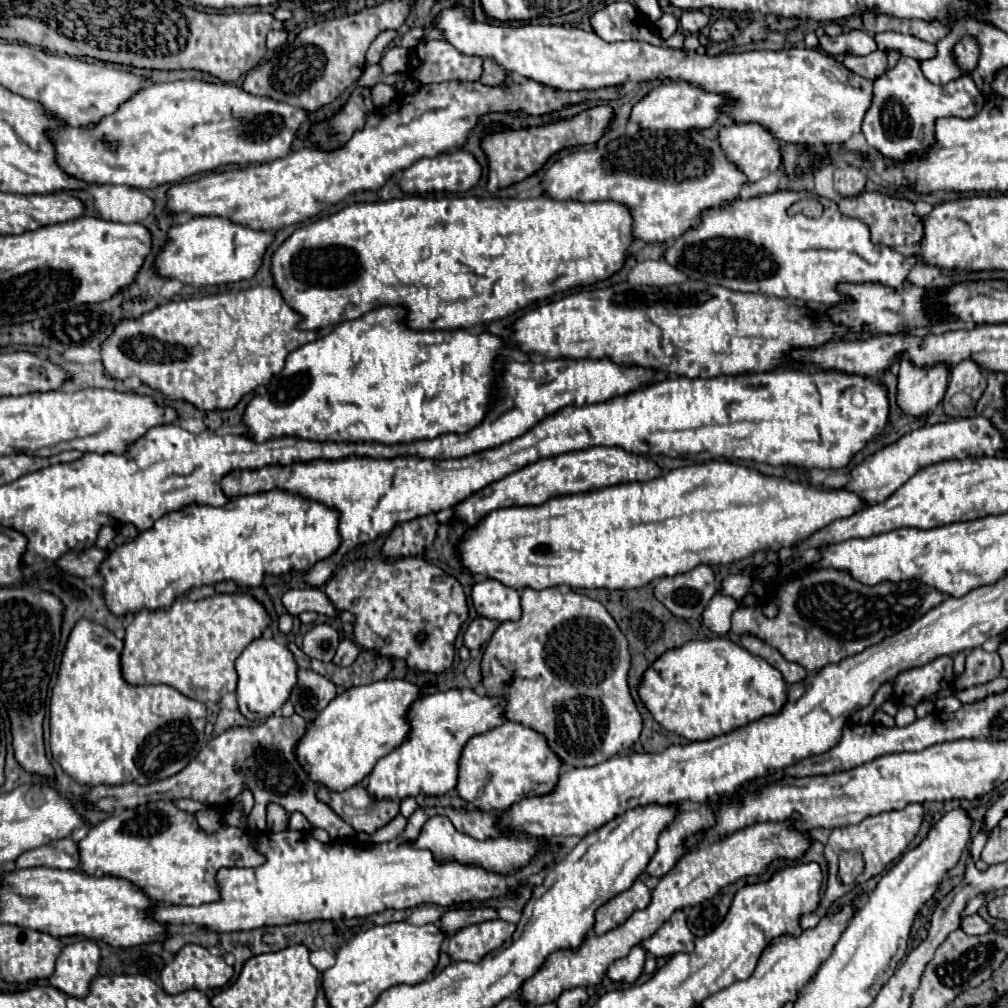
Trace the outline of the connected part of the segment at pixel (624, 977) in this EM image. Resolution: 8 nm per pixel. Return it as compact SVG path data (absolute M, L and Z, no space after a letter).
M636 945L626 957L616 959L610 967L608 967L608 977L612 981L626 981L626 983L634 983L642 969L644 969L644 959L646 959L646 951L642 945Z

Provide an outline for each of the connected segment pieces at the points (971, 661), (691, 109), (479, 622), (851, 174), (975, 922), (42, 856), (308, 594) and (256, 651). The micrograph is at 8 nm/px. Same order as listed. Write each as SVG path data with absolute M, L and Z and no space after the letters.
M976 647L968 653L966 671L956 677L956 689L968 689L974 685L984 685L996 679L1002 673L1002 661L998 653L986 653L984 649Z
M664 81L658 87L650 89L650 93L638 103L634 103L630 121L638 123L642 129L704 129L710 127L720 115L720 105L724 105L724 101L728 99L716 93L704 93L704 89L696 89L684 81Z
M476 617L468 625L468 629L464 633L464 645L468 649L480 649L482 643L486 643L492 637L494 629L496 629L496 623L494 621L490 621L486 617Z
M852 165L834 171L834 191L842 197L860 195L864 185L866 185L866 175Z
M978 913L968 915L968 917L962 917L960 927L962 927L962 931L968 933L968 935L980 935L980 933L988 933L988 931L994 929L994 927L992 927L988 921L984 921Z
M58 839L38 849L24 851L14 865L18 869L30 867L54 867L54 869L78 869L78 849L72 839Z
M308 587L308 589L290 589L282 595L282 605L290 615L298 615L302 611L316 611L324 615L336 615L336 609L328 605L328 597L324 591Z
M256 639L252 641L242 655L236 659L234 669L238 673L238 707L250 721L264 721L274 711L278 711L290 697L292 687L296 685L296 663L292 653L286 645L274 641L274 639Z

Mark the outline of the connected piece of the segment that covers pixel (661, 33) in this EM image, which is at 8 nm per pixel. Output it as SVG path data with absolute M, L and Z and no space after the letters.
M664 13L664 15L654 23L654 33L656 33L658 37L662 37L662 39L670 37L676 29L678 29L678 19L676 19L674 15L668 15L668 13Z

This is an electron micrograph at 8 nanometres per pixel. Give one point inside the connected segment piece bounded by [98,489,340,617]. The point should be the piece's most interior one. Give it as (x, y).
(274, 532)

